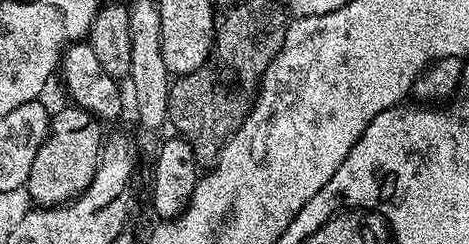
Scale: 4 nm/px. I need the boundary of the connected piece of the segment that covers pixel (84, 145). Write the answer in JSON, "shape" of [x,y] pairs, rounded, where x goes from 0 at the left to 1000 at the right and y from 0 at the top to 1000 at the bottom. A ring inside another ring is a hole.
{"shape":[[[145,426],[139,451],[109,471],[102,549],[72,643],[55,758],[55,791],[77,824],[70,832],[79,848],[134,844],[141,828],[156,828],[194,754],[200,705],[213,684],[213,529],[213,488],[160,426]]]}

